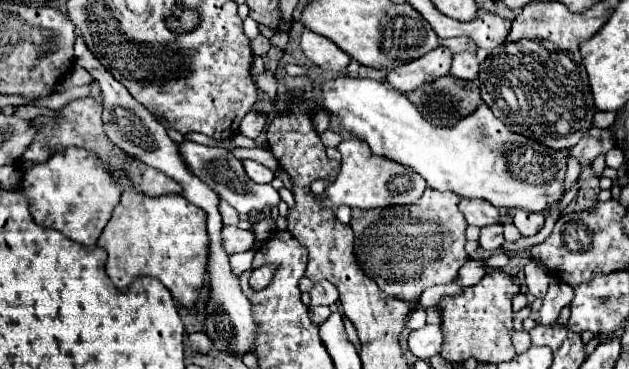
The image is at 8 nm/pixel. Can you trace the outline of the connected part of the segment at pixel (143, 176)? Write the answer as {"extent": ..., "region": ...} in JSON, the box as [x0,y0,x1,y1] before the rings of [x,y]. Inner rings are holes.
{"extent":[127,161,181,195],"region":[[[133,161],[127,169],[129,169],[131,181],[137,191],[143,191],[147,195],[163,195],[163,193],[171,193],[171,191],[181,193],[181,187],[173,179],[165,177],[161,171],[153,169],[149,165],[141,165],[139,161]]]}

